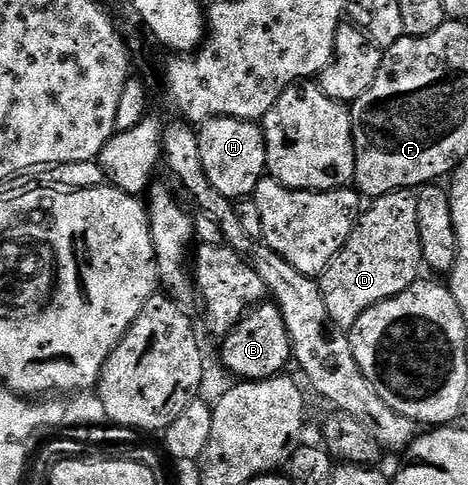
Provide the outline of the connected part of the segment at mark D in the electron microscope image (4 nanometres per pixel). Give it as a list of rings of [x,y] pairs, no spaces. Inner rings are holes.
[[[402,189],[384,197],[374,198],[371,205],[355,223],[355,230],[341,247],[341,251],[327,264],[327,270],[318,278],[319,289],[323,293],[325,305],[329,307],[329,317],[340,330],[350,331],[353,323],[369,307],[396,297],[401,291],[420,280],[419,267],[424,264],[421,231],[418,223],[418,196]]]

